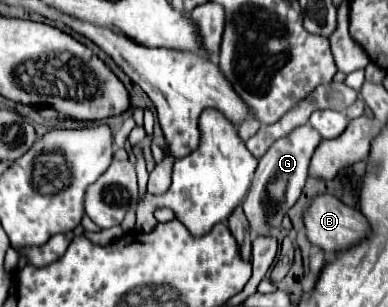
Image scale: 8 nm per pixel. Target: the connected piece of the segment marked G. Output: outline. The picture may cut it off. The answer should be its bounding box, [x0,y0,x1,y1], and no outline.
[242,126,322,236]

